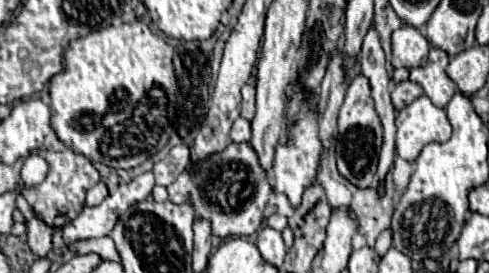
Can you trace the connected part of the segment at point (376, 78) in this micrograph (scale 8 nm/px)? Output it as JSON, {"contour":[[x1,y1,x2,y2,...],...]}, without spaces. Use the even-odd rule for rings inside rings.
{"contour":[[372,28,362,44,362,54,360,54,360,66,362,74,368,78,370,88,372,88,372,98,376,104,376,112,382,120,384,126,384,144,380,152,380,162,378,162,378,194,384,194,384,180,386,174,390,172,394,164,394,138,396,138,396,126,394,126,394,116,396,110,390,100,390,76,384,68,384,52,378,40,378,32]]}

